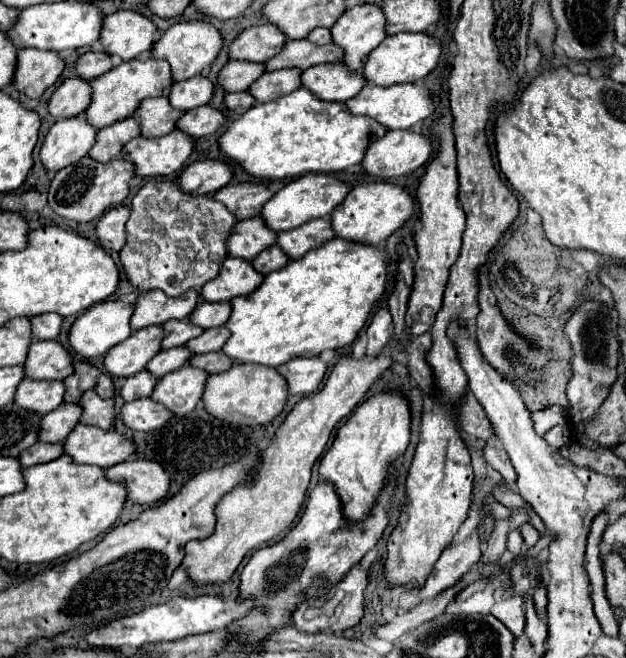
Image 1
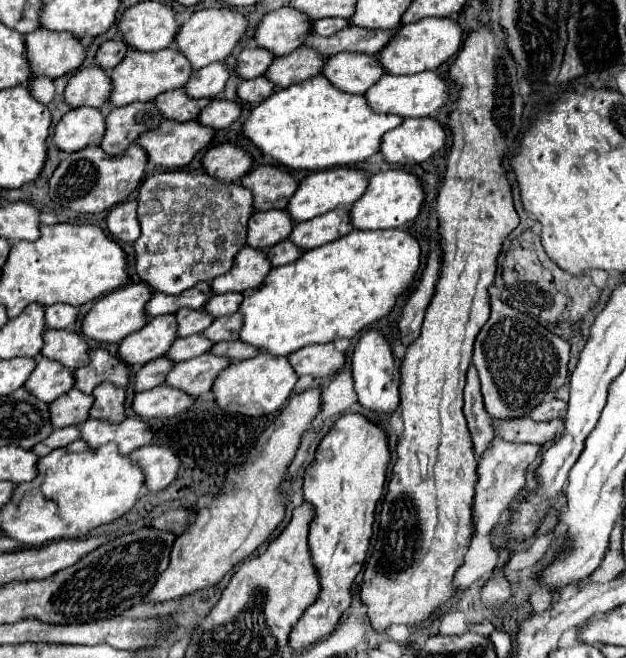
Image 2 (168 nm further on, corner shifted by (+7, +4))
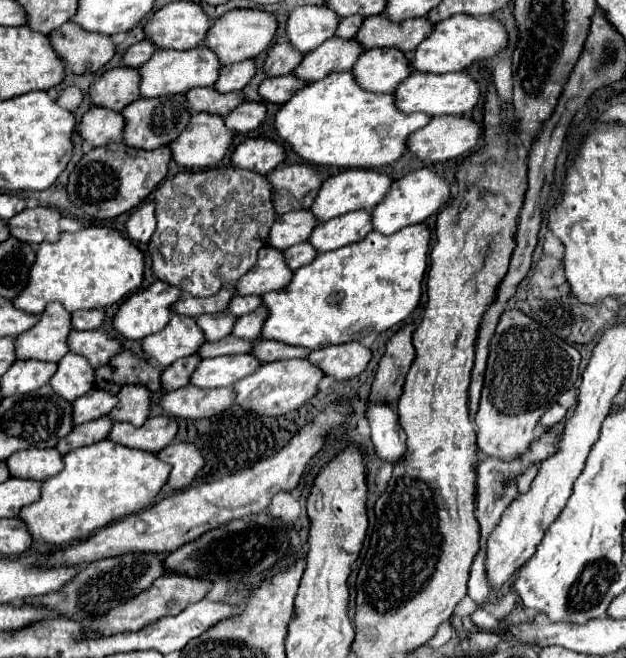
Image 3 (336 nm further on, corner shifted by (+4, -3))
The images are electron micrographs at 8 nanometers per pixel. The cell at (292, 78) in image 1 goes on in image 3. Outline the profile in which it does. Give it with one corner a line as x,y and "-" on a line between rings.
331,37
325,43
321,43
317,49
309,51
293,75
309,83
319,81
335,71
351,69
363,51
365,49
363,45
357,43
357,39

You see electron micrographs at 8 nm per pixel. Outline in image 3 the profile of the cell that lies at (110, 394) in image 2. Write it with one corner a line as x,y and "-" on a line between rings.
141,383
125,385
117,397
119,397
119,403
109,413
113,421
129,421
135,427
147,421
151,411
151,391
145,385

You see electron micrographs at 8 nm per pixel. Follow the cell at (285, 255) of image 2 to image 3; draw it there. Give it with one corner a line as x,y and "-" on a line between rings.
305,241
305,243
299,243
299,245
295,245
295,247
289,247
289,249
285,249
283,253
285,253
287,265
289,265
291,271
295,271
295,269
299,269
299,267
303,267
303,265
309,265
309,263
317,257
315,247
313,247
311,243
307,243
307,241

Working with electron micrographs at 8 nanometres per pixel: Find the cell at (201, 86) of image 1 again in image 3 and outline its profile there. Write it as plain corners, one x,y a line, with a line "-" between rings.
247,59
241,63
233,63
233,65
225,65
223,71
219,73
217,79
217,87
223,93
231,93
231,91
239,91
243,89
255,75
255,61

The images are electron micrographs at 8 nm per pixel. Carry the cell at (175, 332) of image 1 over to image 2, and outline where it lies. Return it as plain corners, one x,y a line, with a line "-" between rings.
180,308
176,312
176,320
178,320
178,336
192,336
192,334
200,334
202,330
206,330
212,324
212,316
208,316
204,310
188,310
188,308

